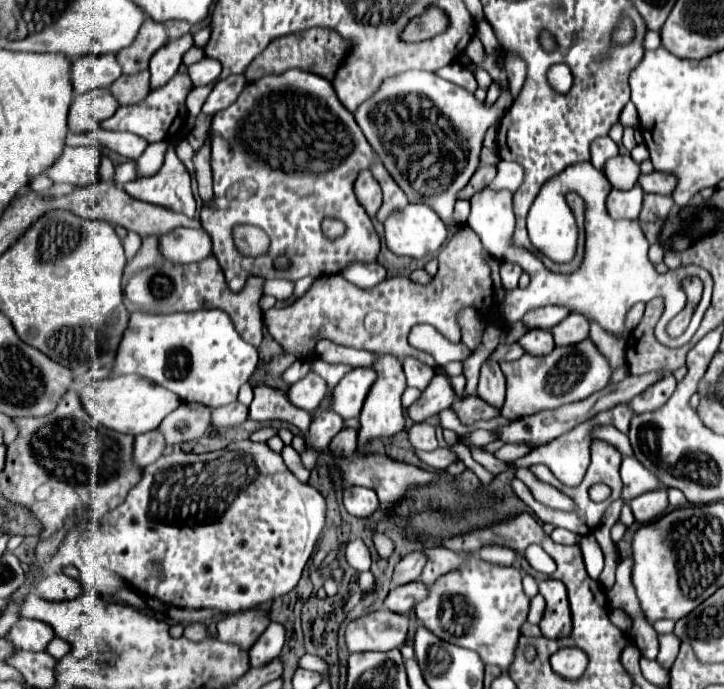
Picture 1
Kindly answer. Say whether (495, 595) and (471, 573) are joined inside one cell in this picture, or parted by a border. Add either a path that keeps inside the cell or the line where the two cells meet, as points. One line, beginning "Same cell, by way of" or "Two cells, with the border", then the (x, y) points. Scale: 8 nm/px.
Same cell, by way of (478, 590)

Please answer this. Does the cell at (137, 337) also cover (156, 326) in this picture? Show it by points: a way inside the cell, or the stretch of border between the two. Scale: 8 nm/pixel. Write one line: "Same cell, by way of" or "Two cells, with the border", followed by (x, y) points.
Same cell, by way of (146, 327)

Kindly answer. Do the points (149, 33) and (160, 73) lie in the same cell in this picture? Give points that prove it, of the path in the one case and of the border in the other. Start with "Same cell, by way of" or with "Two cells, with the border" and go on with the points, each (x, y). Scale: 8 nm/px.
Two cells, with the border (148, 69), (151, 57), (163, 45), (187, 33), (192, 33)

